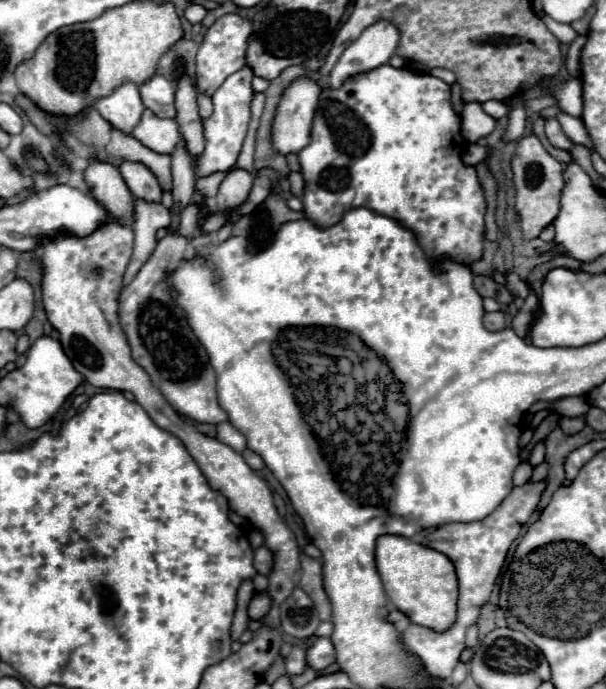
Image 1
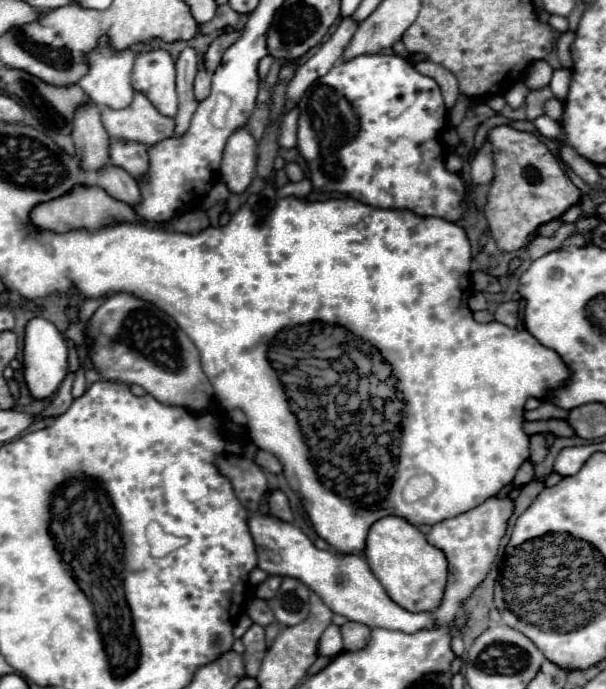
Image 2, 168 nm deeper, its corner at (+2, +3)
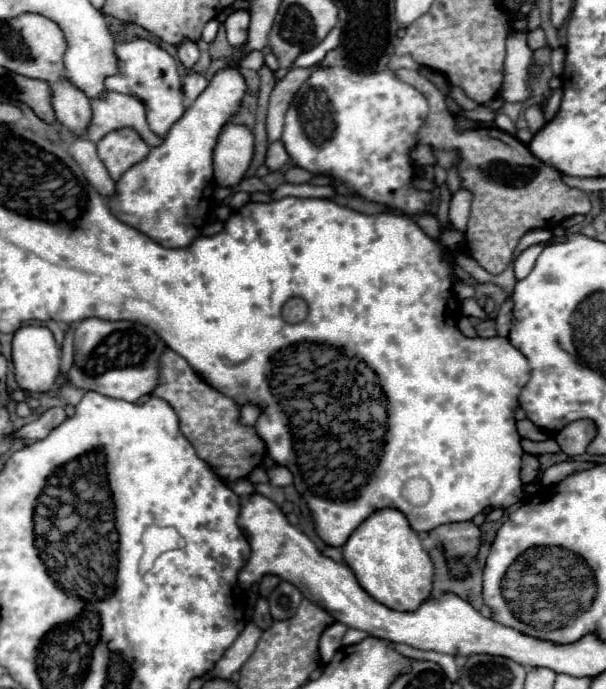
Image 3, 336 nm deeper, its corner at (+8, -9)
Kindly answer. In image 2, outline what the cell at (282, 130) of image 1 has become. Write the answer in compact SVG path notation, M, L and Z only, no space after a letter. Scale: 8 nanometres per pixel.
M291 108L281 124L281 146L295 148L297 146L297 122L299 122L299 108Z

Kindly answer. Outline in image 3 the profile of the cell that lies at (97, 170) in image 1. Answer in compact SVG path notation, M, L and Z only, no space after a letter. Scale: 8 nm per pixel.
M61 78L51 84L51 102L61 126L83 134L87 120L91 120L91 100L71 80Z

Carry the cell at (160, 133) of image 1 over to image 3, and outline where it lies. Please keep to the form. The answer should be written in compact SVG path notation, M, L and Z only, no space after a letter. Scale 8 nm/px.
M105 92L103 96L93 98L91 106L93 106L93 118L85 132L89 140L99 142L107 132L131 126L143 136L143 140L149 146L161 144L161 138L155 136L147 126L145 106L139 98L117 92Z

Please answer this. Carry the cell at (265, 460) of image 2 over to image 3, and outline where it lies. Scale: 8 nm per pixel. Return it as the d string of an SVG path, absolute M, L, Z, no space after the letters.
M275 466L267 474L271 478L271 484L275 484L275 486L289 486L289 484L293 484L293 474L285 466Z

